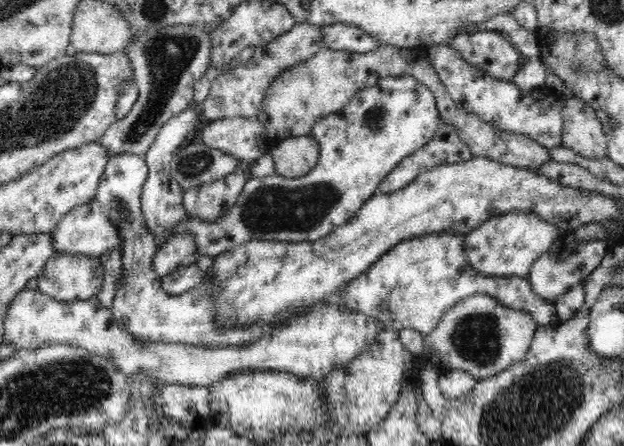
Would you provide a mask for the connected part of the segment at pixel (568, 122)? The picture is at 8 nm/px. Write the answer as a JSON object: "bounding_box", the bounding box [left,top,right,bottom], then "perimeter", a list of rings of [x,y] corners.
{"bounding_box":[561,98,608,159],"perimeter":[[[565,98],[563,112],[563,127],[561,132],[561,146],[572,149],[585,159],[603,159],[608,152],[608,139],[604,134],[604,127],[597,119],[596,109],[580,99]]]}

